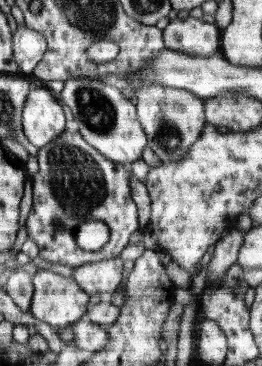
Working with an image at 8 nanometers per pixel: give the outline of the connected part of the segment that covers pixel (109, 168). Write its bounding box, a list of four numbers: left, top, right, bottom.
[27,129,139,268]

